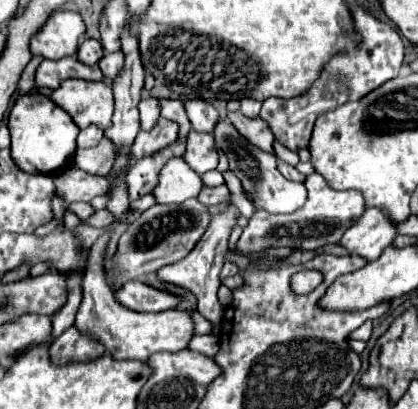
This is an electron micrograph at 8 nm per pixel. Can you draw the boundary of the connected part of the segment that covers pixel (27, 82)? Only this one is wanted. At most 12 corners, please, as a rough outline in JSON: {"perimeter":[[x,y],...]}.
{"perimeter":[[33,57],[19,81],[21,95],[35,91],[35,69],[43,57]]}

